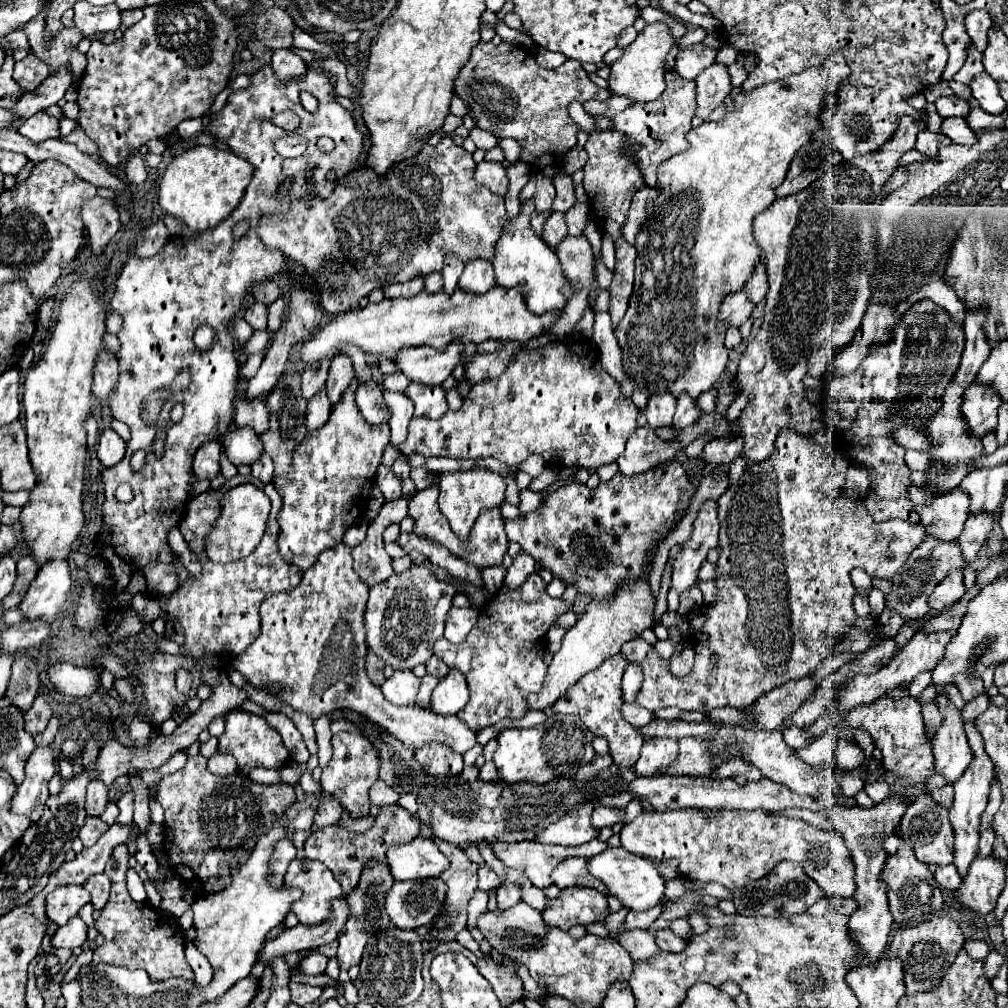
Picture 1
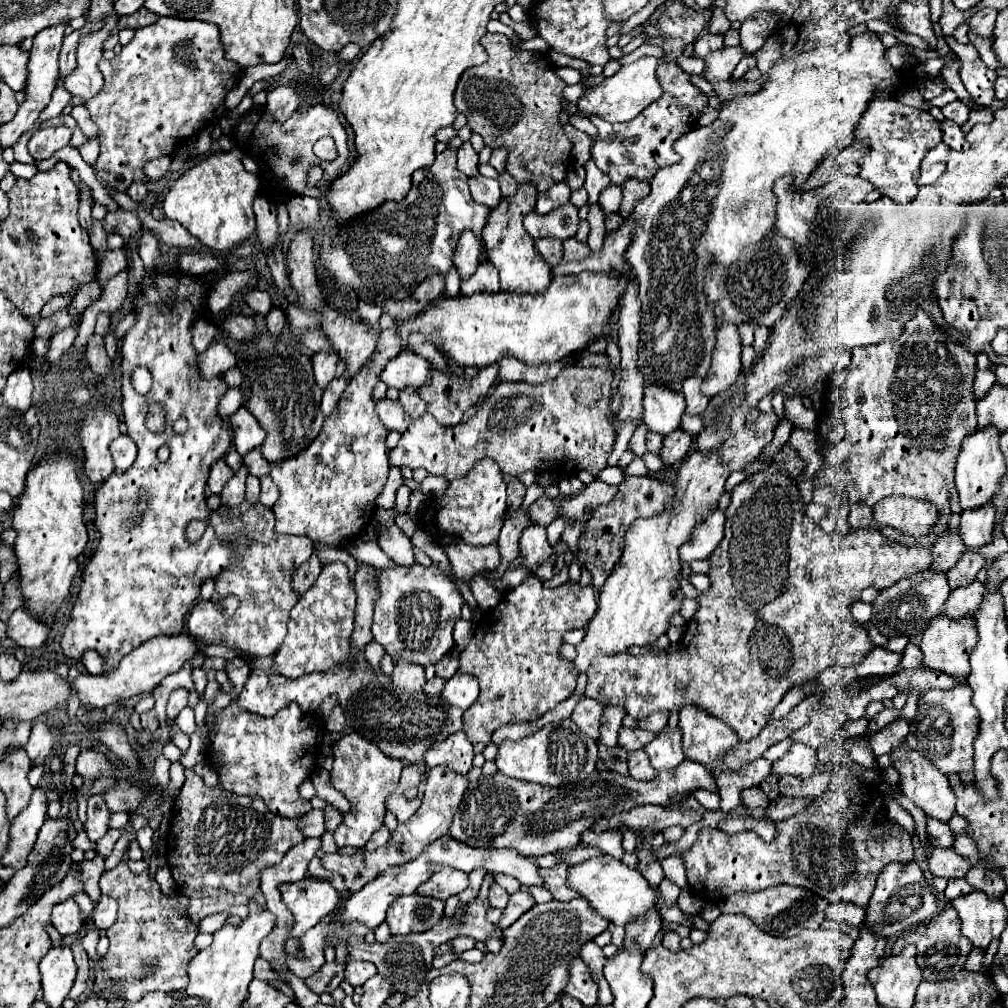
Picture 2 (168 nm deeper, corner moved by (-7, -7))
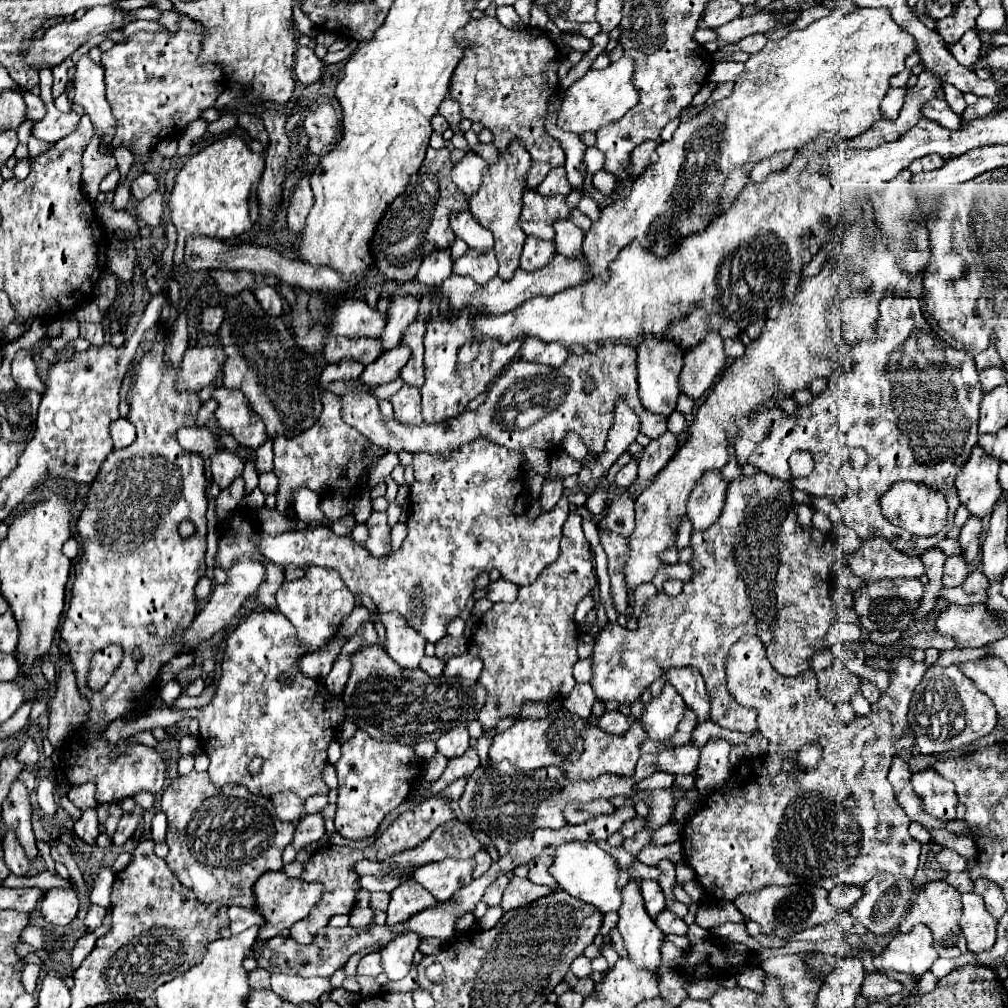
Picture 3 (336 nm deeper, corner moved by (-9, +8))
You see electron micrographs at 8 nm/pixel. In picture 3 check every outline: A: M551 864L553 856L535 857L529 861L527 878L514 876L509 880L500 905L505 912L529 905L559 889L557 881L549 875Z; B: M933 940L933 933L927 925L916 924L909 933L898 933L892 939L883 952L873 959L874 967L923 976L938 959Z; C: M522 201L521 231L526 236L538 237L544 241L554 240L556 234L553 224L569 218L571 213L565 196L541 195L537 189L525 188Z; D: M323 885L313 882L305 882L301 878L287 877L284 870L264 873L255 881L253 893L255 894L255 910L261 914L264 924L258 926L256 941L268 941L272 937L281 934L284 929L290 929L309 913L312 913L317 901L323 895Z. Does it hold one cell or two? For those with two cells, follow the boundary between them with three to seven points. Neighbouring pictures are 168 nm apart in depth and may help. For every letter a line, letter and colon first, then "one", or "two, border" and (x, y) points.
A: two, border (527, 878), (537, 884), (543, 884), (556, 889)
B: one
C: one
D: one

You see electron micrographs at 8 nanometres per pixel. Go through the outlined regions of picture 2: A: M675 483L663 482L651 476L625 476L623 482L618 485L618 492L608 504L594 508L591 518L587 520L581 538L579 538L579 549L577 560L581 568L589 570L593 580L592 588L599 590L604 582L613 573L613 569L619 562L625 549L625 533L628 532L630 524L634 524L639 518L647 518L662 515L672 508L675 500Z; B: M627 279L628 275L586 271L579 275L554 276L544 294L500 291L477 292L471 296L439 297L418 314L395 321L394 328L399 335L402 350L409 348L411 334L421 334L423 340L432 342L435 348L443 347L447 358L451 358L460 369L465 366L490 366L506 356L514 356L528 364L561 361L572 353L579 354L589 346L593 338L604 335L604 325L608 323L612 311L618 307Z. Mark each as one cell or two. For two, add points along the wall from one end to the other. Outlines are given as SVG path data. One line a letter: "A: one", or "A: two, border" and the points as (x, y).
A: one
B: one

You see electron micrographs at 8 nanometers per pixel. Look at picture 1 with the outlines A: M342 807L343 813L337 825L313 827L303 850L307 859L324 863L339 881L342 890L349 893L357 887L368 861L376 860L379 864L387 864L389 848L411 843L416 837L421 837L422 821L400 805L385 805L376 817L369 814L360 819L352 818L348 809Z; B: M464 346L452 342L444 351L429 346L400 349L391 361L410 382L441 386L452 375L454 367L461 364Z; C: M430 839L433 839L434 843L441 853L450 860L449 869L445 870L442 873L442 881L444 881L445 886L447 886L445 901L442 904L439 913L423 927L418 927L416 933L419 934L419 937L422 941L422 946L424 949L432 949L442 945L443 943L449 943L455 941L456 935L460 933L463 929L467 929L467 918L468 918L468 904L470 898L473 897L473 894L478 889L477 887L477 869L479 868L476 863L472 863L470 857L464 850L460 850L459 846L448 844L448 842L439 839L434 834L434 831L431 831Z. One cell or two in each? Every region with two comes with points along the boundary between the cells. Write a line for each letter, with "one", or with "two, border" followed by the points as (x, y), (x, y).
A: two, border (375, 817), (372, 826), (363, 832), (347, 831), (341, 826), (336, 825)
B: one
C: one

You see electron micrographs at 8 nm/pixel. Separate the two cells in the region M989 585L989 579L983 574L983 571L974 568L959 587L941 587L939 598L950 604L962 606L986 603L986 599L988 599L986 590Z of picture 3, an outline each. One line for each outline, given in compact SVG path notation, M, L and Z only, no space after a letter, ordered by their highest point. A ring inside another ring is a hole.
M974 568L960 586L966 593L971 594L981 591L981 589L987 590L989 585L989 579L987 579L987 576L983 574L983 571L978 568Z
M961 586L959 587L941 587L941 591L939 591L939 598L944 599L946 602L950 604L957 605L974 605L977 603L986 603L986 599L988 599L988 592L986 589L981 589L981 591L977 591L975 593L966 593Z

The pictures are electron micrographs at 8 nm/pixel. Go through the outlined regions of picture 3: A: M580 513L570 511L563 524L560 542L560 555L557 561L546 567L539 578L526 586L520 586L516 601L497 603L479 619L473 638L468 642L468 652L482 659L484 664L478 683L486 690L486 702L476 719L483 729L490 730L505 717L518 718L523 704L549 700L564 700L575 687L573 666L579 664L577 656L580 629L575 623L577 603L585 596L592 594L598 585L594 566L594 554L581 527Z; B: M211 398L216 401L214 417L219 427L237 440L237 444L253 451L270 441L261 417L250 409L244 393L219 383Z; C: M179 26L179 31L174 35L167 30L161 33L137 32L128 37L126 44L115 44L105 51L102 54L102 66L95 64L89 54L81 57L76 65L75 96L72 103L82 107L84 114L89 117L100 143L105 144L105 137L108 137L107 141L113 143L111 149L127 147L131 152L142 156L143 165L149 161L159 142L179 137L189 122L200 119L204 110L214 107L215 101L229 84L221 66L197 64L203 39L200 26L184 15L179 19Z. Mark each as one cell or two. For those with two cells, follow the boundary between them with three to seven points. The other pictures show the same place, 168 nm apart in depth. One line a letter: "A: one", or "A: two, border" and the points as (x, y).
A: one
B: one
C: two, border (102, 66), (105, 97), (114, 122), (113, 136), (109, 139)

